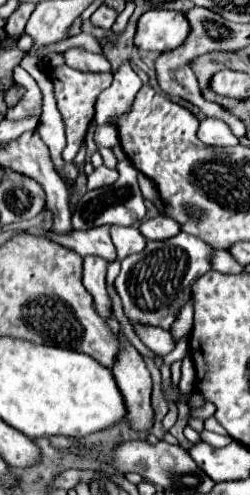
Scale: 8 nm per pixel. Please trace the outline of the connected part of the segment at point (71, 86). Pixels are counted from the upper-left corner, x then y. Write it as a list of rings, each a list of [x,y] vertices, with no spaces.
[[[58,67],[50,71],[52,83],[54,83],[54,93],[56,93],[57,107],[62,113],[62,121],[66,127],[66,147],[62,151],[64,161],[72,161],[86,137],[86,129],[90,119],[94,117],[94,103],[96,97],[112,83],[112,73],[80,73],[72,67]]]

